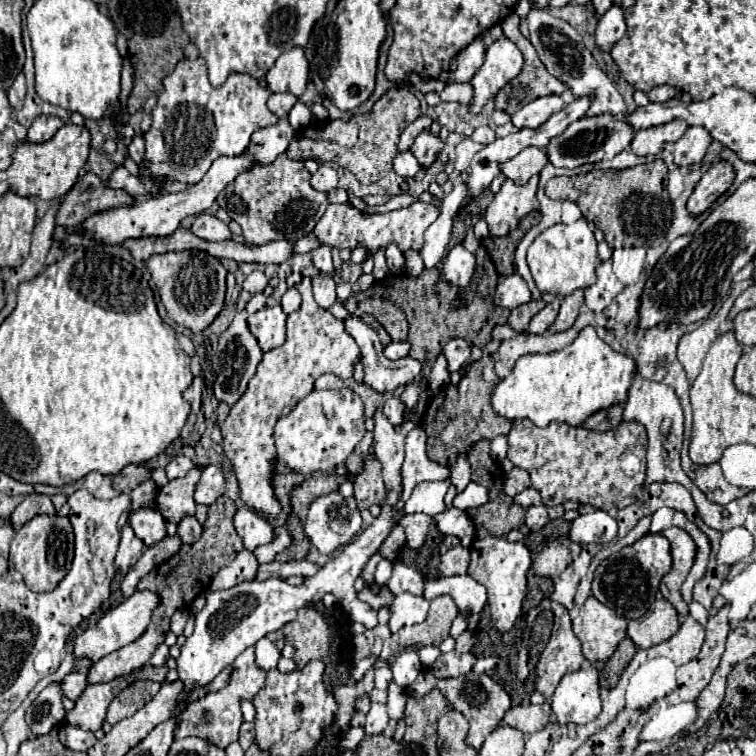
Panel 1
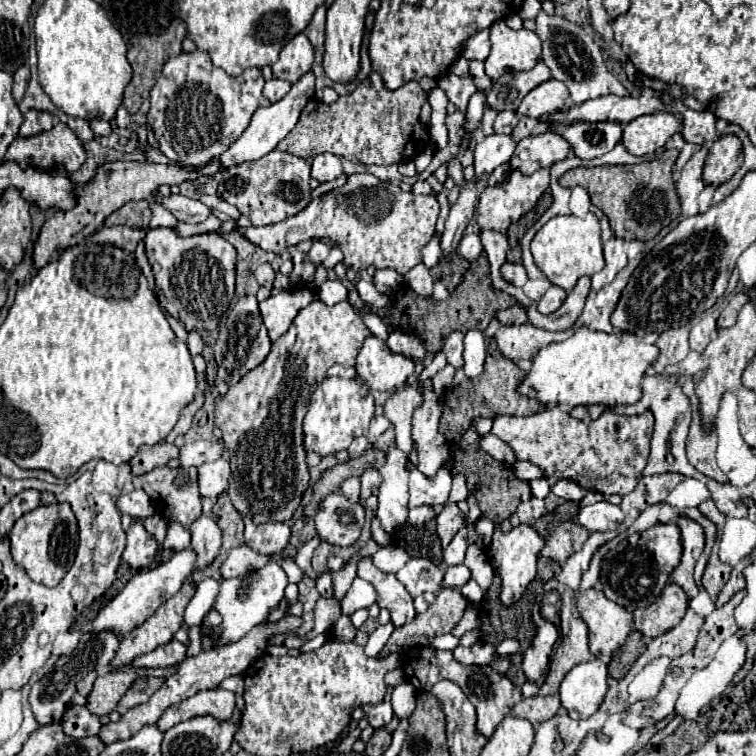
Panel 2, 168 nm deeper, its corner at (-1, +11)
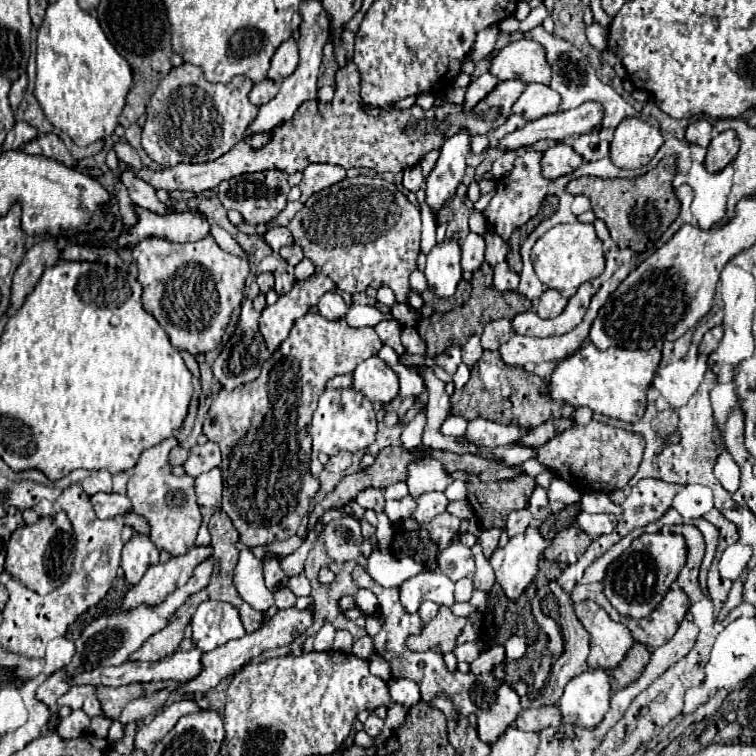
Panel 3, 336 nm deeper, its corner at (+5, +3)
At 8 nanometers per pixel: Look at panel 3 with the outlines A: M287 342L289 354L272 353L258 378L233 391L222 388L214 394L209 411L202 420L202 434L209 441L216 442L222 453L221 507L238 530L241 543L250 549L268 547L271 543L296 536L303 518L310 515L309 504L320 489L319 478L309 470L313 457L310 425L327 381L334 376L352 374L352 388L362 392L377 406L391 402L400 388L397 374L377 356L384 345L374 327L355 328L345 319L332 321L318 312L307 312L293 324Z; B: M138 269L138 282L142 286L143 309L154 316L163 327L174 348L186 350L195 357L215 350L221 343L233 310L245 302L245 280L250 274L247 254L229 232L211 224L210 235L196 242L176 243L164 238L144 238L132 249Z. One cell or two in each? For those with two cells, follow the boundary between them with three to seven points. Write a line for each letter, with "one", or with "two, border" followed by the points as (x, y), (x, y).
A: two, border (376, 355), (371, 355), (364, 359), (352, 373)
B: two, border (210, 234), (214, 241), (225, 251), (246, 259)

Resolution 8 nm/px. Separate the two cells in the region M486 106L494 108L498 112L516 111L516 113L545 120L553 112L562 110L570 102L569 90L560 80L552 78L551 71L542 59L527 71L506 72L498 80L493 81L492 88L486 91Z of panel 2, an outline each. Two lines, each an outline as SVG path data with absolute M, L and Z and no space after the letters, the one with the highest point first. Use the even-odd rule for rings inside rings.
M542 59L527 71L506 72L493 81L492 88L486 91L486 106L498 112L516 111L519 103L528 92L552 77L551 71Z
M551 77L547 82L539 84L537 88L527 93L519 103L516 113L537 120L545 120L553 112L568 106L569 102L570 94L565 84Z

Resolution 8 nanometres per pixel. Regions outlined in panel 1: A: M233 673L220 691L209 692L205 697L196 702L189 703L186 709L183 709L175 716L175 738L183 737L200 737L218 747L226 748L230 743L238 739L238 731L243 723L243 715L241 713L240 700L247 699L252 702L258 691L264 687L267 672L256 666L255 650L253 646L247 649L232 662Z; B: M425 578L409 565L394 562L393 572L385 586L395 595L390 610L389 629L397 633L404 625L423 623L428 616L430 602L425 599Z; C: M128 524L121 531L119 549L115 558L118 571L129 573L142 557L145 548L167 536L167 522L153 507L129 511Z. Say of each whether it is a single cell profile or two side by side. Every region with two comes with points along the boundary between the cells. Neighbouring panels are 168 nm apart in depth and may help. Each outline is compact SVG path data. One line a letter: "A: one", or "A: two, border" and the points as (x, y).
A: one
B: two, border (395, 595), (402, 592), (411, 592), (417, 596), (423, 596)
C: two, border (129, 523), (129, 526), (145, 547)

